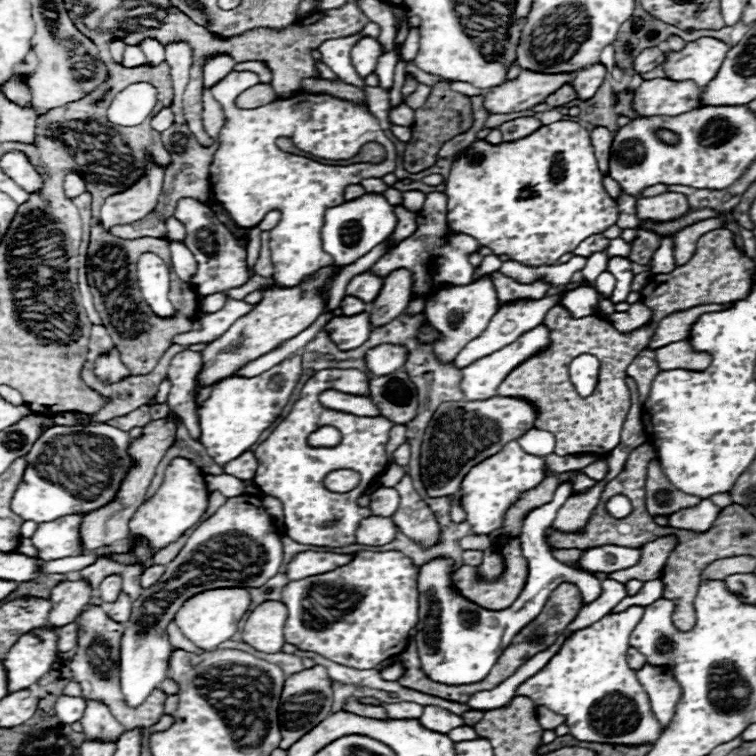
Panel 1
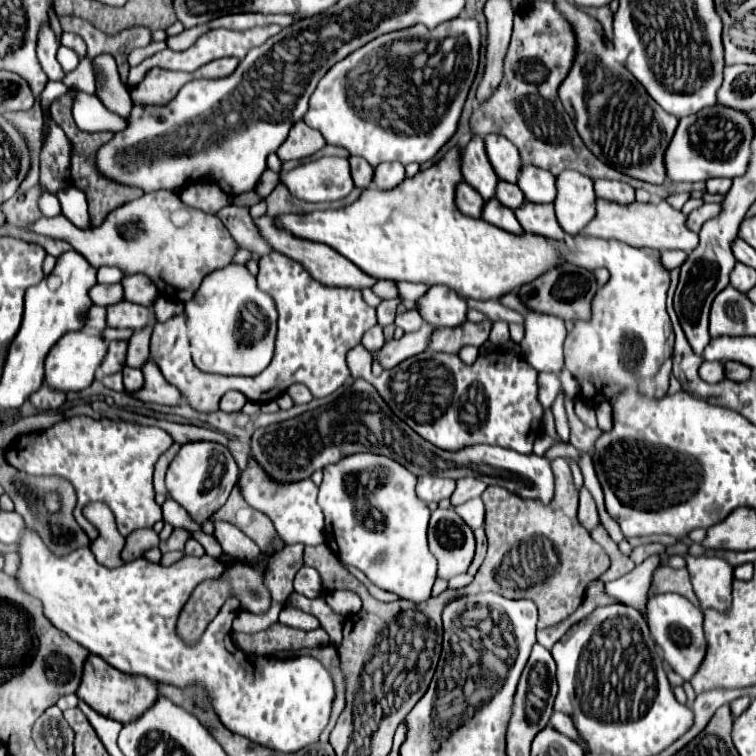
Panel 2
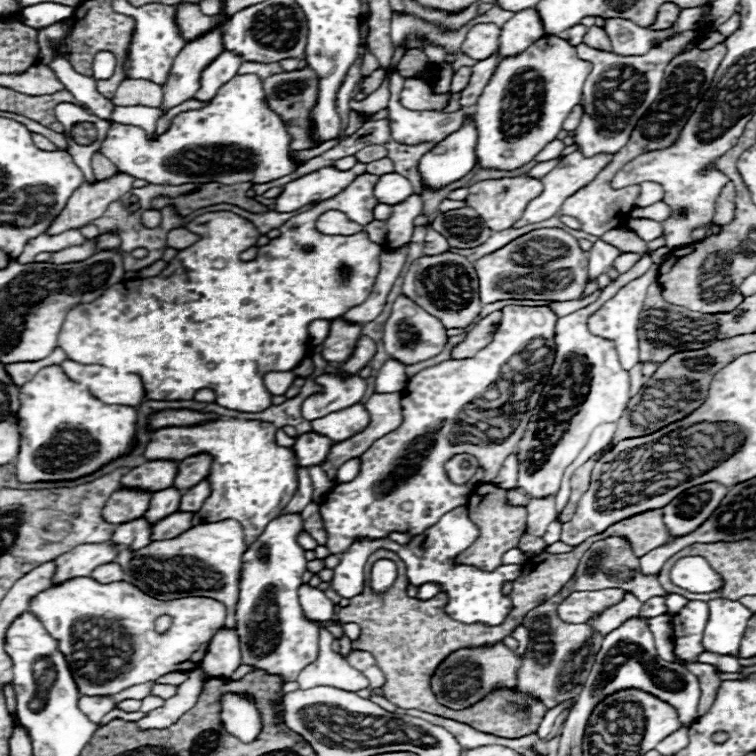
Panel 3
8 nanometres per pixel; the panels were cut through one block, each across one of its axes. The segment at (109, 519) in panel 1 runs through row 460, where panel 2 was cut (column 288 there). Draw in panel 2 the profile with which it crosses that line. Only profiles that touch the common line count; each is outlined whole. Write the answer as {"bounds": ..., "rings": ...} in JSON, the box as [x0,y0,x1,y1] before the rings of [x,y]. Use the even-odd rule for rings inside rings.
{"bounds":[276,120,326,162],"rings":[[[300,120],[300,122],[296,122],[296,126],[292,126],[284,146],[280,146],[280,150],[276,154],[282,162],[306,158],[306,156],[312,156],[314,152],[318,152],[324,144],[326,142],[324,142],[322,134],[318,130],[306,126],[304,120]]]}

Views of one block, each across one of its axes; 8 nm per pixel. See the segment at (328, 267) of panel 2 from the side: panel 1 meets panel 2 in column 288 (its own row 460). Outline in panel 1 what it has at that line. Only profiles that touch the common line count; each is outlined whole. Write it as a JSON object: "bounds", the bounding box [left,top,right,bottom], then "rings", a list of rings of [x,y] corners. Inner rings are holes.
{"bounds":[224,450,258,480],"rings":[[[248,450],[242,456],[238,456],[238,460],[232,460],[230,464],[226,464],[224,472],[232,474],[240,480],[252,480],[254,474],[256,474],[256,468],[258,468],[258,460],[256,460],[254,452]]]}

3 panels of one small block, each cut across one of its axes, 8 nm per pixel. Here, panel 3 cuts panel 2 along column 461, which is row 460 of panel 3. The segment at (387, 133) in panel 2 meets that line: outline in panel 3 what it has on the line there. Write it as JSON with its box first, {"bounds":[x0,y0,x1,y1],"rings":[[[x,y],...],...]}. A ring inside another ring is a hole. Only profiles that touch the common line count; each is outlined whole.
{"bounds":[16,366,138,482],"rings":[[[60,366],[42,368],[28,384],[18,392],[20,412],[18,412],[18,430],[20,430],[20,452],[16,460],[16,476],[20,482],[58,482],[58,480],[76,480],[88,476],[118,456],[130,454],[136,446],[136,422],[138,412],[132,406],[108,406],[90,394],[82,384],[74,384]]]}

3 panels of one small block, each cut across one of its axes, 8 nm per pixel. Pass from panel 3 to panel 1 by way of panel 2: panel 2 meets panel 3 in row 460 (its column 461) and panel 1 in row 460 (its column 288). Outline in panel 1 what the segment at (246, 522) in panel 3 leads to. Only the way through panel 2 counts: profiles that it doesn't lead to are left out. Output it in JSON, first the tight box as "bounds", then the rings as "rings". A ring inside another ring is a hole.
{"bounds":[198,356,302,466],"rings":[[[292,356],[274,368],[262,372],[254,378],[224,378],[220,384],[214,386],[208,400],[202,402],[198,410],[200,418],[200,442],[204,444],[206,452],[214,458],[218,466],[228,464],[230,460],[238,458],[252,444],[256,444],[258,436],[282,414],[282,408],[288,404],[292,390],[302,372],[302,358]]]}

